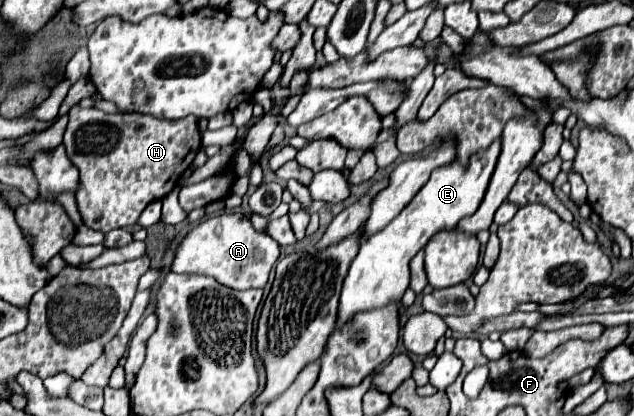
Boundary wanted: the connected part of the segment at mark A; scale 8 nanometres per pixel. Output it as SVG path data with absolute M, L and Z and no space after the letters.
M225 213L211 217L193 227L177 247L171 263L173 273L205 273L215 277L221 285L231 289L263 289L271 267L279 259L279 245L269 237L253 229L251 221L239 213Z

